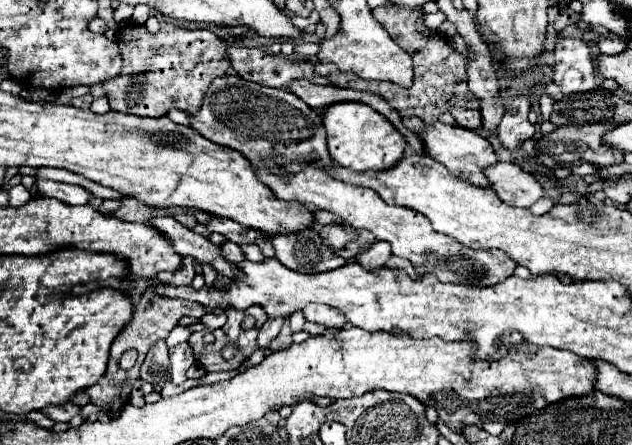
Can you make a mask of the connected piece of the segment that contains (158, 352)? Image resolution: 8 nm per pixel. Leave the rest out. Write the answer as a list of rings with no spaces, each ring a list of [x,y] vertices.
[[[157,341],[155,347],[149,349],[149,353],[141,365],[141,379],[157,385],[161,379],[167,377],[167,369],[169,369],[167,345],[165,345],[165,341]]]

